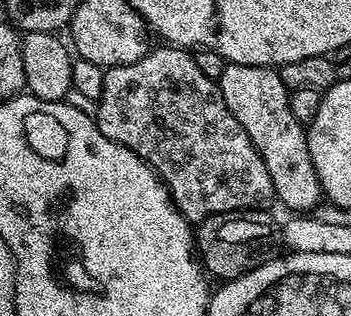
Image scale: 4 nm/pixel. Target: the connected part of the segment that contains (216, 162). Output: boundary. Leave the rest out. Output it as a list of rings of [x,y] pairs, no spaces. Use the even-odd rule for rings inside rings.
[[[170,44],[160,47],[160,50],[148,49],[145,56],[132,62],[104,69],[103,91],[93,115],[99,131],[109,136],[109,140],[128,146],[135,155],[149,163],[167,187],[175,207],[192,224],[214,214],[251,212],[263,208],[259,206],[272,201],[275,193],[269,170],[265,168],[257,148],[253,148],[245,128],[241,128],[233,112],[229,112],[216,79],[205,76],[186,49]]]

